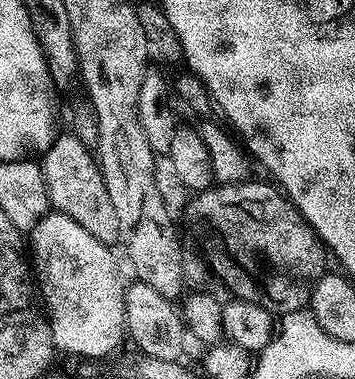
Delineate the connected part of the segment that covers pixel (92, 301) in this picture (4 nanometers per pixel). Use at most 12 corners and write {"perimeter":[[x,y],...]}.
{"perimeter":[[46,213],[28,253],[55,350],[124,341],[111,246]]}

